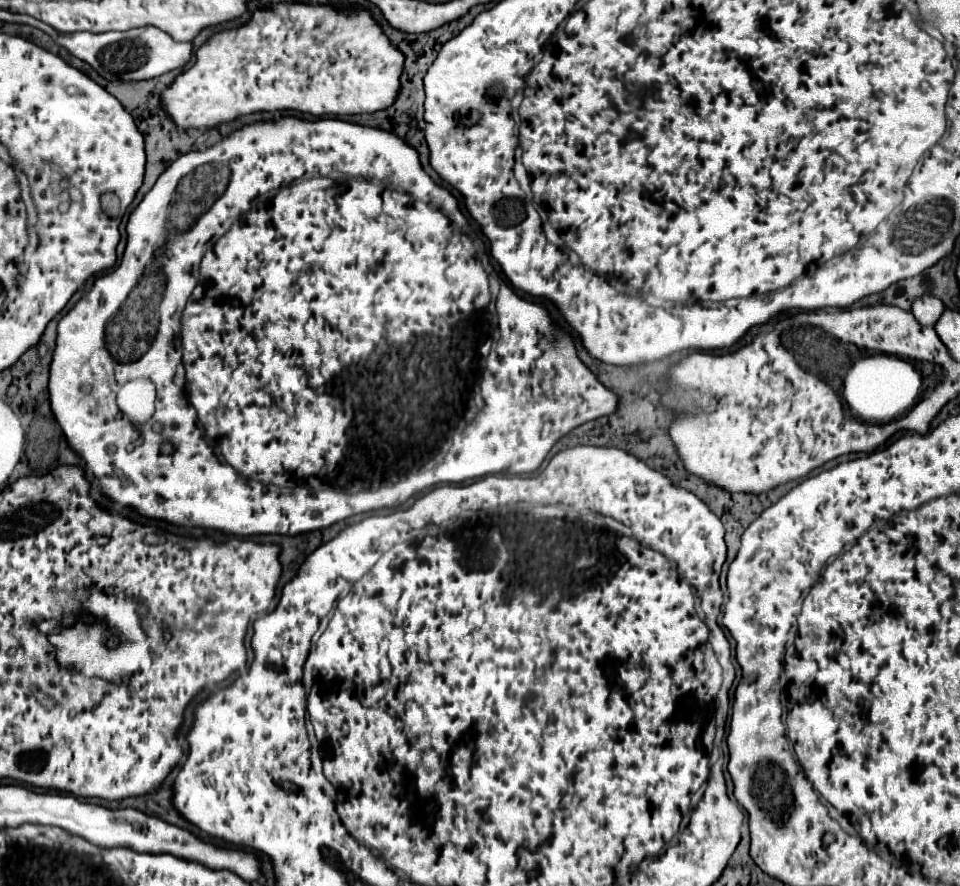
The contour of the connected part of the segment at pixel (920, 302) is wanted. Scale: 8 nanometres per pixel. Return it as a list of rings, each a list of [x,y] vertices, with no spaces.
[[[922,297],[922,299],[916,299],[914,305],[912,305],[912,315],[918,319],[920,325],[926,325],[926,327],[934,327],[938,323],[938,317],[942,317],[942,311],[944,311],[944,303],[936,297]]]

